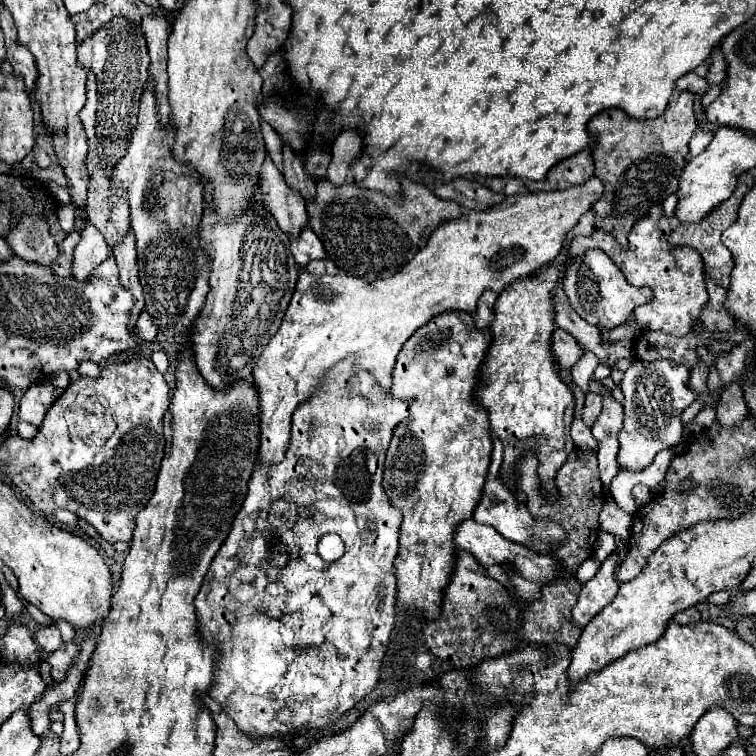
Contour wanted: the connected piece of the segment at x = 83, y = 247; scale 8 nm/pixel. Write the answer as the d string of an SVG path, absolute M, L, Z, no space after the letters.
M86 222L84 230L80 232L80 242L74 250L74 262L72 262L72 278L78 282L88 282L94 268L98 268L108 256L108 244L104 238L100 238L100 232Z

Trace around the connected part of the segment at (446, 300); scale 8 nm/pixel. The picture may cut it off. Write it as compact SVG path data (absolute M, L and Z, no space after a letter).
M594 176L580 186L570 186L568 190L538 192L538 194L514 194L486 212L466 212L460 220L442 224L428 244L392 278L366 282L356 276L336 274L336 276L312 276L306 270L300 272L296 292L286 310L280 330L270 338L260 360L252 368L252 384L260 398L260 452L258 464L270 466L282 462L286 448L290 444L290 418L294 410L306 402L314 392L320 390L324 374L338 362L354 356L354 372L370 372L382 390L392 384L392 366L404 342L428 320L442 312L458 310L474 314L476 302L484 290L494 290L500 294L514 280L530 276L534 270L546 266L554 260L566 234L578 224L580 216L590 210L590 206L602 196L602 182Z

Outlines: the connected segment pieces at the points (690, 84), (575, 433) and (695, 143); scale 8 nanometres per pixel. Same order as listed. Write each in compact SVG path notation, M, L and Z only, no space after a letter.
M692 71L677 80L676 88L679 91L683 91L683 88L690 88L690 91L703 96L708 91L709 86L705 78L699 77Z
M574 420L574 424L572 424L572 440L582 450L590 450L590 452L596 452L598 450L596 438L592 436L590 430L586 430L586 426L582 426L580 420Z
M698 124L696 132L694 132L692 140L690 140L690 154L686 156L686 160L692 158L692 156L696 156L696 154L700 154L700 152L708 146L708 142L710 142L712 138L714 138L714 132L712 132L712 130L704 130L704 128Z

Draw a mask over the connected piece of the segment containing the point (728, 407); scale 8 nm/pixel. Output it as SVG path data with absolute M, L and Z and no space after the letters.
M732 382L720 396L720 402L716 406L716 422L722 428L734 428L738 426L748 414L748 406L744 400L744 392L738 382Z

